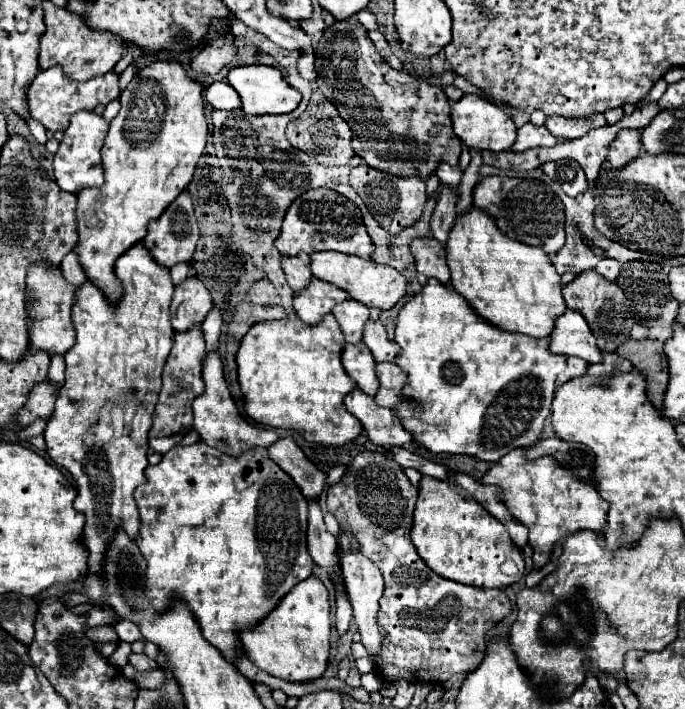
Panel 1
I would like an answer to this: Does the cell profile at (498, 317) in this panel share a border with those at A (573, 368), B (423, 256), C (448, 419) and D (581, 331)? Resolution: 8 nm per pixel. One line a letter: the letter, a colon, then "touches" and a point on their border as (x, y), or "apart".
A: apart
B: touches (447, 265)
C: touches (491, 323)
D: touches (555, 322)

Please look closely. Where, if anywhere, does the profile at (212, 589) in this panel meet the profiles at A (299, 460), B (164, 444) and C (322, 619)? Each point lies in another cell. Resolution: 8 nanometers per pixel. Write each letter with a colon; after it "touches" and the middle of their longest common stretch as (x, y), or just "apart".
A: touches (288, 475)
B: touches (170, 449)
C: touches (269, 613)

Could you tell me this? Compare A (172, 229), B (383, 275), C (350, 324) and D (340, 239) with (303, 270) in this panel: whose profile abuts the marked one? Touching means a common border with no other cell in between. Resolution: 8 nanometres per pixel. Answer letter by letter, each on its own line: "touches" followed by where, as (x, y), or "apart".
A: apart
B: touches (309, 266)
C: apart
D: touches (296, 254)

